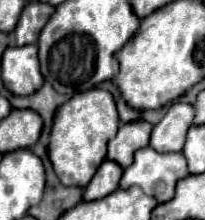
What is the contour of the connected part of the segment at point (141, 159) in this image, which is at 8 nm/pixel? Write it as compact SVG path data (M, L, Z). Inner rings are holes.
M144 147L136 151L134 163L124 169L120 187L140 187L146 195L158 199L158 203L166 203L174 197L174 187L180 179L188 175L184 155L182 153L158 153L152 147Z

